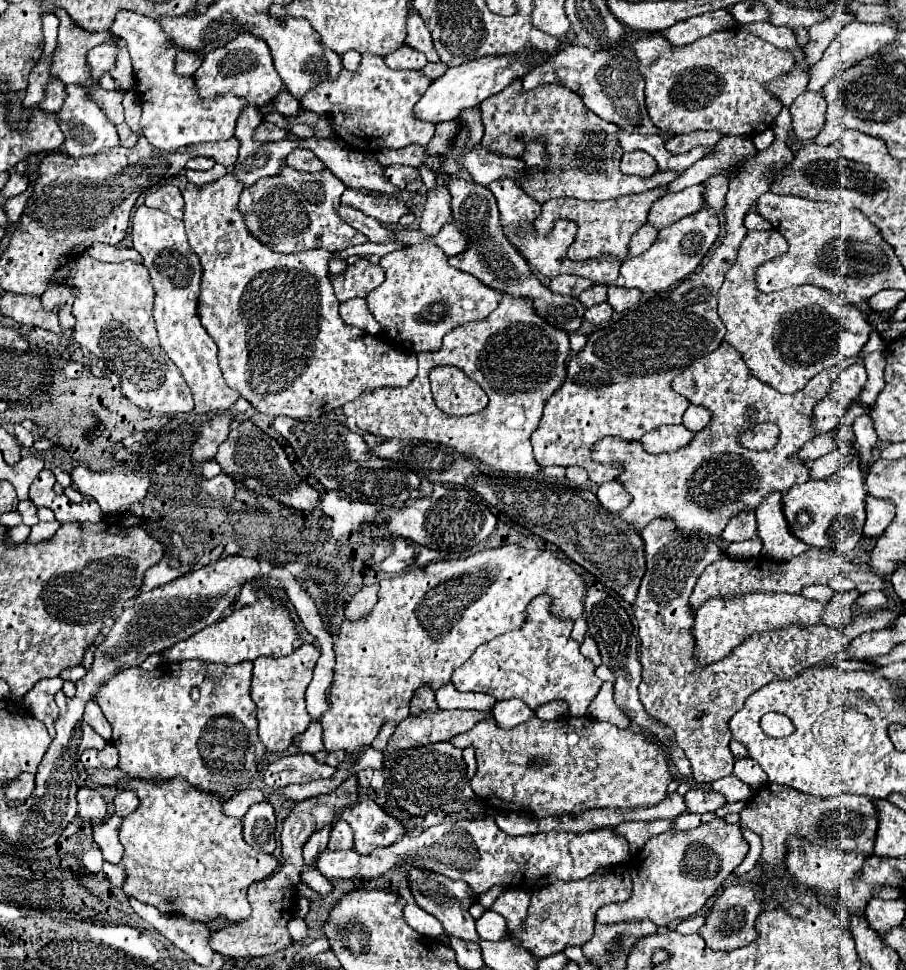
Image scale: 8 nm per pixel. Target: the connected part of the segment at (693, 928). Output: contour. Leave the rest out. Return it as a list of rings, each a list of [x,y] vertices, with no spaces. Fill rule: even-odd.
[[[696,915],[696,917],[690,917],[690,919],[682,921],[682,923],[678,923],[676,931],[684,933],[684,935],[688,935],[688,933],[696,933],[696,931],[700,929],[700,925],[704,925],[704,919],[706,919],[704,915]]]

